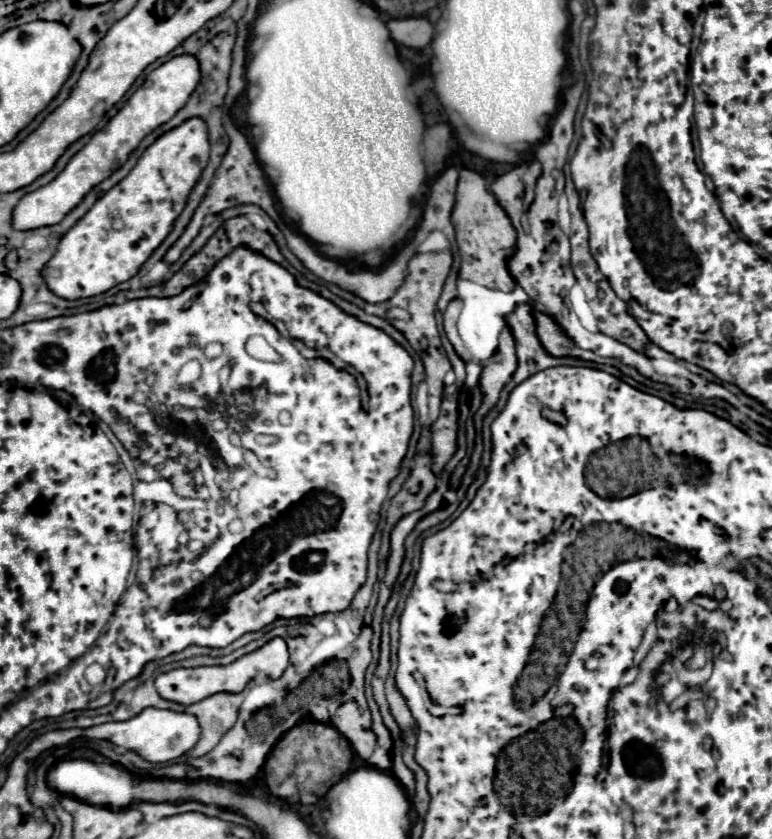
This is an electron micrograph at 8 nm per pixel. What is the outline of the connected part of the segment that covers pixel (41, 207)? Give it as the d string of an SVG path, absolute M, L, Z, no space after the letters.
M182 54L174 56L156 70L152 70L144 84L128 98L128 102L118 110L118 114L102 128L98 130L90 142L72 156L68 166L46 186L38 188L36 192L28 192L14 210L14 226L16 230L32 230L40 226L52 226L58 224L70 210L74 210L82 198L102 180L106 180L112 172L116 172L128 156L138 148L138 144L148 136L152 130L156 130L160 124L168 122L190 98L190 94L196 90L200 82L200 64L196 56Z

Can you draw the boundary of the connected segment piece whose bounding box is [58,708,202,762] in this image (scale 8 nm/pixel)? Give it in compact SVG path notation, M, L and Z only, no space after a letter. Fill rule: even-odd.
M146 708L138 716L126 720L126 722L108 722L108 724L92 726L86 730L82 730L82 728L58 730L58 746L66 744L78 736L86 736L86 738L110 740L116 746L138 752L142 758L146 758L150 762L168 762L168 760L184 756L188 750L192 750L196 746L196 742L200 740L200 732L202 732L200 724L198 724L196 716L192 716L192 714L174 712L174 710L160 710L160 708Z

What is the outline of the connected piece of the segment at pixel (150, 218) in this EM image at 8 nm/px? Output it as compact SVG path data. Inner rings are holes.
M190 118L180 126L172 128L170 132L162 134L152 146L144 150L132 172L122 182L118 182L110 192L100 196L96 204L90 208L90 212L62 236L56 254L42 272L48 288L60 298L78 300L104 294L110 288L118 286L120 282L126 282L132 276L136 276L144 262L150 258L150 254L170 234L176 218L186 206L188 194L192 192L192 188L200 180L202 170L208 164L208 156L210 156L208 126L202 118Z

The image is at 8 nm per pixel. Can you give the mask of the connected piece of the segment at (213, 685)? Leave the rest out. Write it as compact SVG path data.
M272 638L262 648L238 658L228 666L198 666L198 668L176 668L156 678L156 690L164 700L178 704L192 704L216 692L242 692L244 686L258 674L264 672L270 678L280 678L288 666L288 648L282 638Z

